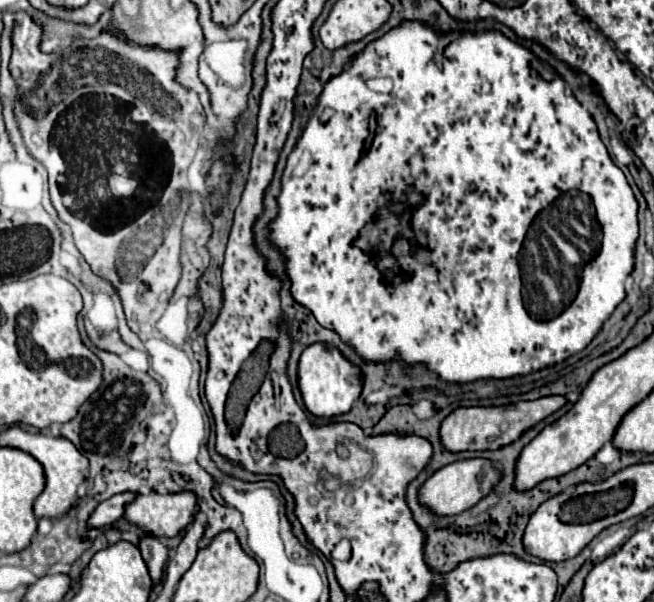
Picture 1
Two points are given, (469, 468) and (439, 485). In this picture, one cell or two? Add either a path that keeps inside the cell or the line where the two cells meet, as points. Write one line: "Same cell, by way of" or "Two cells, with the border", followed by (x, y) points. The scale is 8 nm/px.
Same cell, by way of (459, 488)

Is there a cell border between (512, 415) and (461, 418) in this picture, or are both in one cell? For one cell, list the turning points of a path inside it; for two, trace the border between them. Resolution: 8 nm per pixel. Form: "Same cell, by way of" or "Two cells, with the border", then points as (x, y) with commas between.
Same cell, by way of (486, 412)

